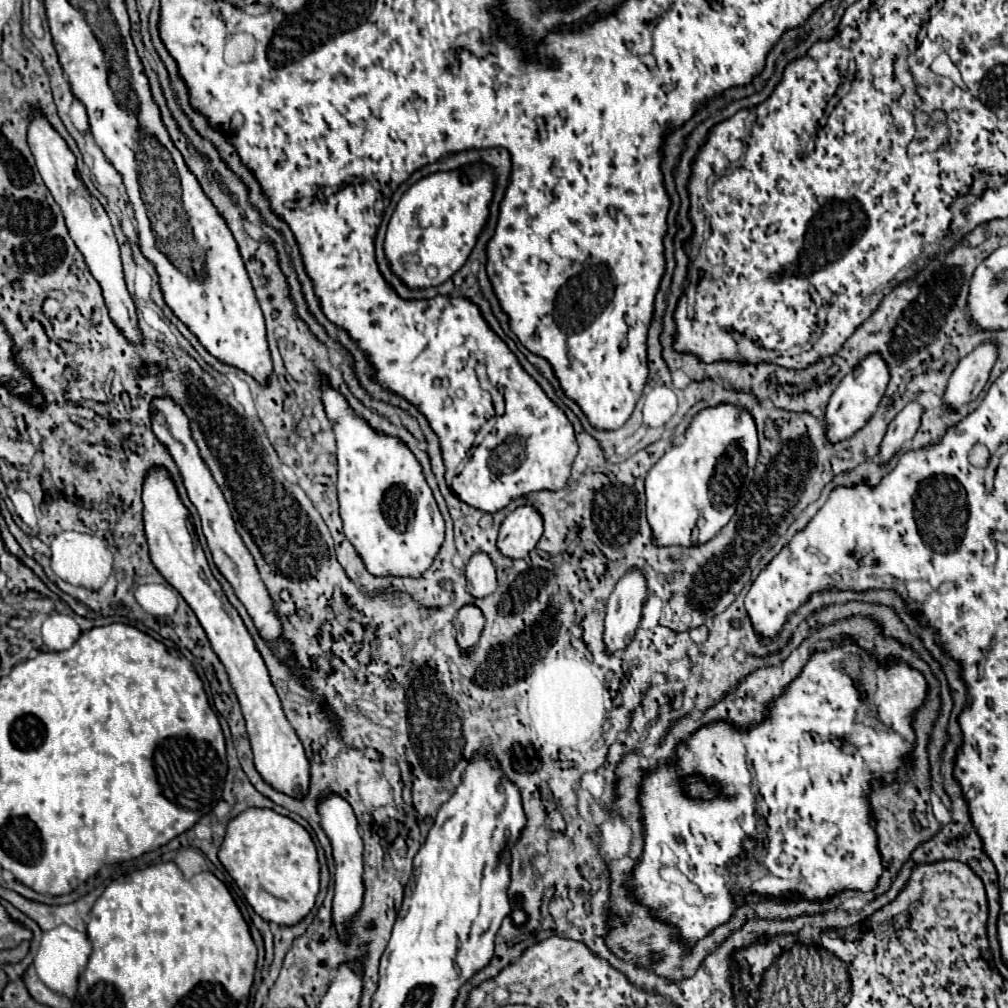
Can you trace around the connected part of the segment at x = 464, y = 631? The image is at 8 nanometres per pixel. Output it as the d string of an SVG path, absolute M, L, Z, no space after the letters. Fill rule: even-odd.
M467 603L459 609L455 629L457 629L457 643L461 645L461 649L469 651L473 649L473 645L477 645L477 637L481 635L483 623L485 623L485 617L481 609L475 607L473 603Z

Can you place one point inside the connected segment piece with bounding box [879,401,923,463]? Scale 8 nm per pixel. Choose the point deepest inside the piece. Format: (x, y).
(903, 427)

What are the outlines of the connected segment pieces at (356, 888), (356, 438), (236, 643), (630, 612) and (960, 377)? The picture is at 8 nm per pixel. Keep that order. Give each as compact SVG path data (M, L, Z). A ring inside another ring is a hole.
M327 793L321 797L319 805L317 805L319 817L321 817L321 827L327 833L331 847L333 847L333 859L337 865L335 871L335 899L333 899L333 921L335 921L335 929L341 937L345 937L345 927L349 923L349 919L361 909L361 901L363 901L363 841L359 835L359 825L355 819L355 813L351 809L351 805L345 801L345 797L341 797L339 793Z
M321 377L319 389L325 415L337 437L337 491L347 539L375 577L423 575L443 543L445 523L433 491L425 481L421 463L401 439L383 435L361 419L325 377Z
M155 465L147 471L143 481L143 521L145 521L145 537L149 543L149 555L157 571L165 577L165 581L175 587L181 597L195 611L199 623L203 625L213 651L225 665L229 681L237 693L249 739L255 755L255 767L261 777L273 785L277 791L289 793L291 797L301 797L305 789L309 789L309 761L305 757L303 745L299 737L293 733L293 727L285 719L281 709L281 701L275 693L271 677L267 673L265 661L255 647L253 637L243 625L237 609L229 603L223 593L219 581L213 577L199 537L193 527L193 519L189 509L183 505L175 481L163 465Z
M631 567L615 585L605 615L605 645L609 653L617 653L625 649L641 621L641 609L647 597L647 581L645 575Z
M993 341L977 345L969 355L965 355L953 377L949 379L949 389L945 391L945 401L959 409L977 399L981 389L985 387L989 373L997 361L997 345Z

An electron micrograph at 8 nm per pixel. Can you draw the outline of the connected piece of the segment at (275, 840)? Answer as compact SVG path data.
M247 809L229 821L219 861L259 917L277 925L299 923L319 893L319 861L311 835L293 819L271 809Z

